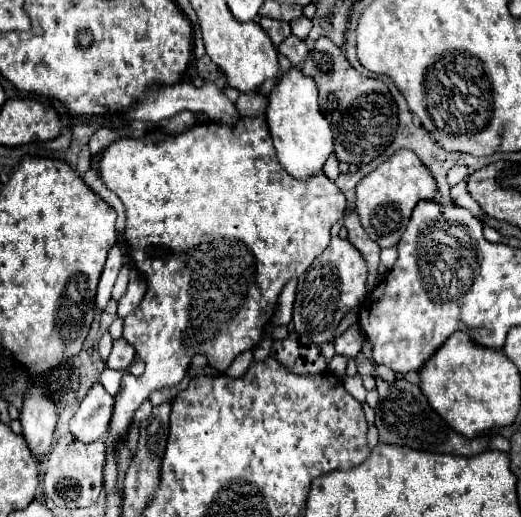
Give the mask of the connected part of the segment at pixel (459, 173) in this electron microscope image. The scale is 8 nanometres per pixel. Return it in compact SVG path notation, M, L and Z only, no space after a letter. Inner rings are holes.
M455 165L451 171L449 171L449 175L447 175L447 183L453 187L453 185L457 185L457 183L461 183L461 181L465 181L467 179L467 169L465 167L461 167L461 165Z

